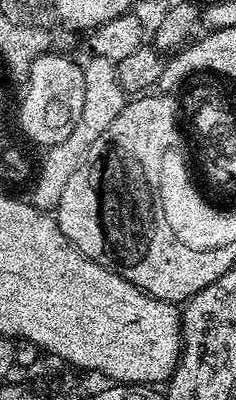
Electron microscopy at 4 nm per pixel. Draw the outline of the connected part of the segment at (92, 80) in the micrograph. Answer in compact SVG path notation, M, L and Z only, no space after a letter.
M90 55L88 59L89 61L84 61L83 64L85 70L83 114L79 114L79 122L75 122L75 130L71 130L71 134L67 134L63 142L50 144L44 149L45 157L41 160L41 173L39 171L36 173L37 185L34 186L33 197L31 197L31 203L35 208L56 209L59 198L63 198L63 189L66 188L67 181L71 178L71 174L75 174L78 166L85 161L87 150L95 142L95 138L99 138L99 134L103 134L103 130L107 130L107 126L111 126L111 122L119 118L119 110L123 110L126 106L127 94L119 86L116 63L94 55Z

